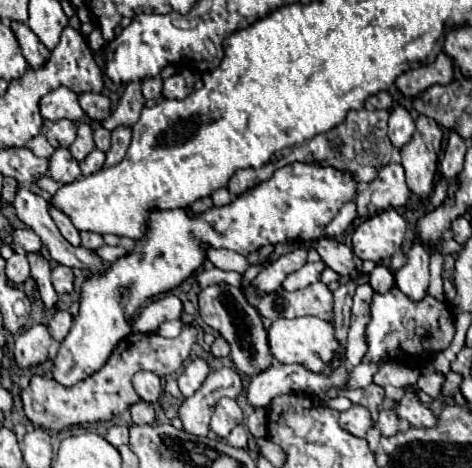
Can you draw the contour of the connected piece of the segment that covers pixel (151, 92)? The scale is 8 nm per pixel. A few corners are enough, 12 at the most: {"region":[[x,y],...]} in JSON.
{"region":[[143,79],[143,97],[161,99],[163,81]]}

